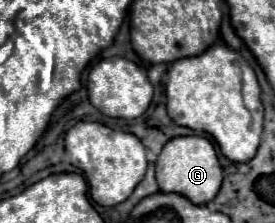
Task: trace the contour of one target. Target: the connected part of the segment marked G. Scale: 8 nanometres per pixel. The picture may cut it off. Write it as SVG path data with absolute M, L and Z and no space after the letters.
M204 136L172 138L158 156L156 182L160 186L160 192L176 192L188 198L192 204L208 204L210 200L214 200L222 184L222 168L210 140Z

